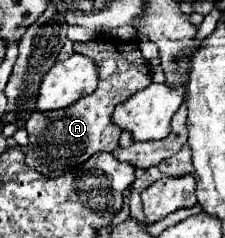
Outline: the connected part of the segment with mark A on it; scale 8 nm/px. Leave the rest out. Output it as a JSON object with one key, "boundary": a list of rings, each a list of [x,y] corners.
{"boundary":[[[89,41],[89,43],[75,43],[73,45],[77,53],[91,57],[99,67],[99,87],[95,93],[79,99],[77,103],[65,107],[63,111],[47,111],[39,113],[35,111],[25,129],[29,133],[29,145],[23,149],[25,163],[43,173],[43,177],[61,177],[69,167],[77,167],[85,163],[91,155],[99,151],[115,151],[119,143],[119,129],[111,125],[111,113],[113,109],[127,101],[137,91],[149,87],[151,83],[151,71],[149,63],[141,55],[141,51],[135,47],[131,51],[117,51],[115,43],[105,41]]]}

